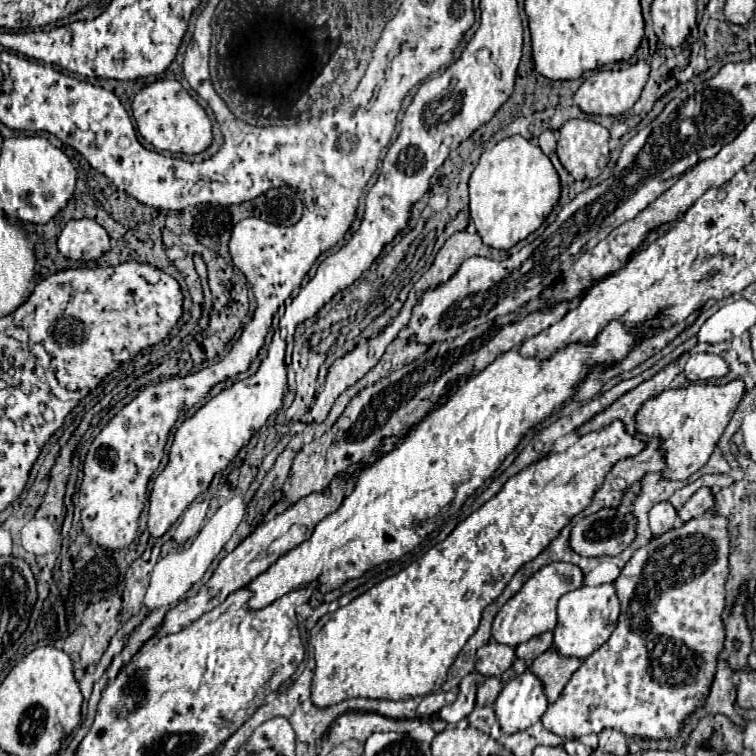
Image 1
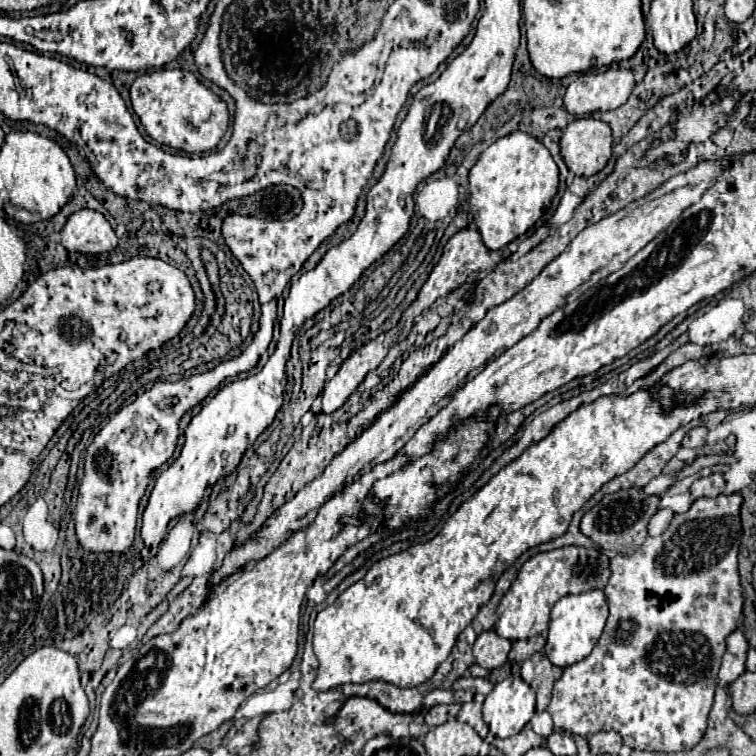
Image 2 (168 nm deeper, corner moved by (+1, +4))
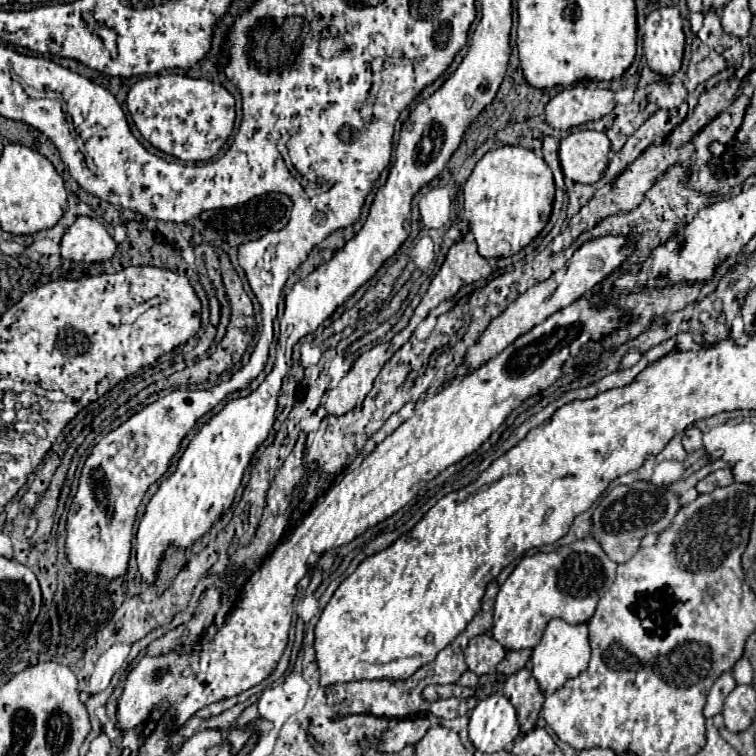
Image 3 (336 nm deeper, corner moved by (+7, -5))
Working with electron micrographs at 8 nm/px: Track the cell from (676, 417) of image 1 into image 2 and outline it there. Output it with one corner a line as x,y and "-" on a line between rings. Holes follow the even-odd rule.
698,426
698,428
690,430
684,436
684,440
682,440
682,448
698,448
698,446
704,446
706,434
708,434
708,428
704,428
704,426

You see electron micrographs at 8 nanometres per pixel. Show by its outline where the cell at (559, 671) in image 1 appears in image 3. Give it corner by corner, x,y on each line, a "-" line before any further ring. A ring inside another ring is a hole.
524,667
518,673
510,675
504,683
502,693
504,693
504,697
508,697
508,701
516,709
520,731
530,731
534,727
534,721
538,719
538,713
544,703
544,693
538,687
536,679
532,677
530,669

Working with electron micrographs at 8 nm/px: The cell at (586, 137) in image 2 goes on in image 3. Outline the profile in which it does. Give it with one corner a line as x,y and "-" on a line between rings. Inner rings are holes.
574,131
560,141
564,177
576,183
596,183
608,167
610,141
600,131

